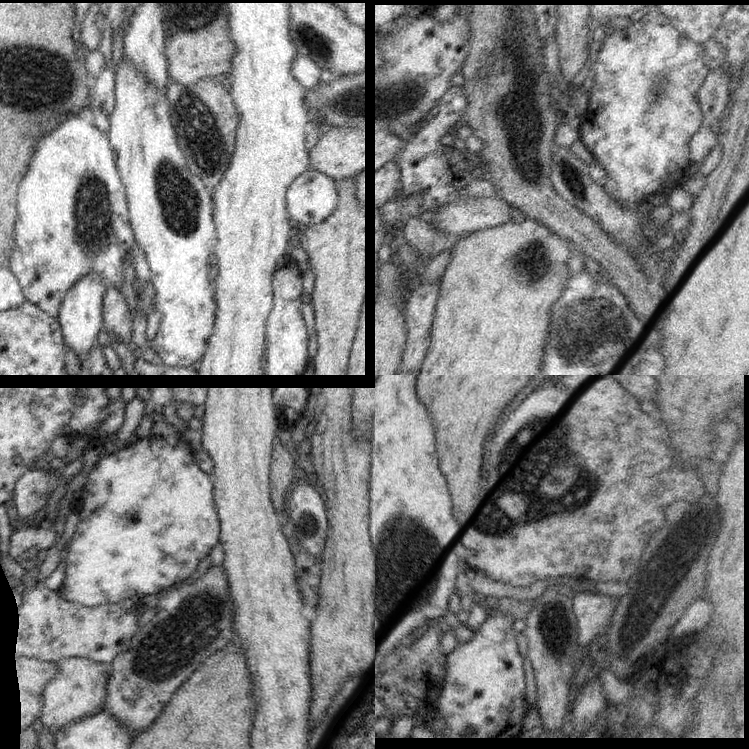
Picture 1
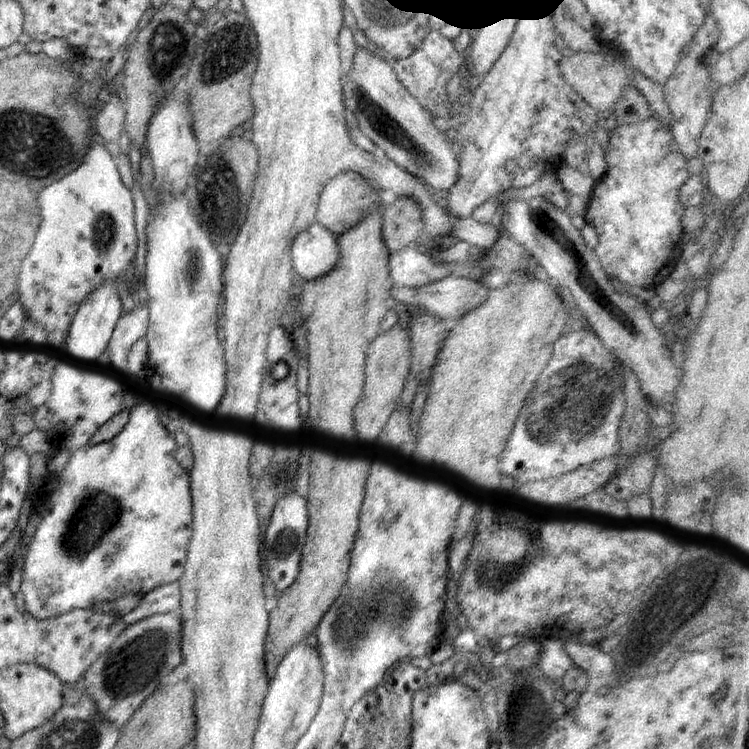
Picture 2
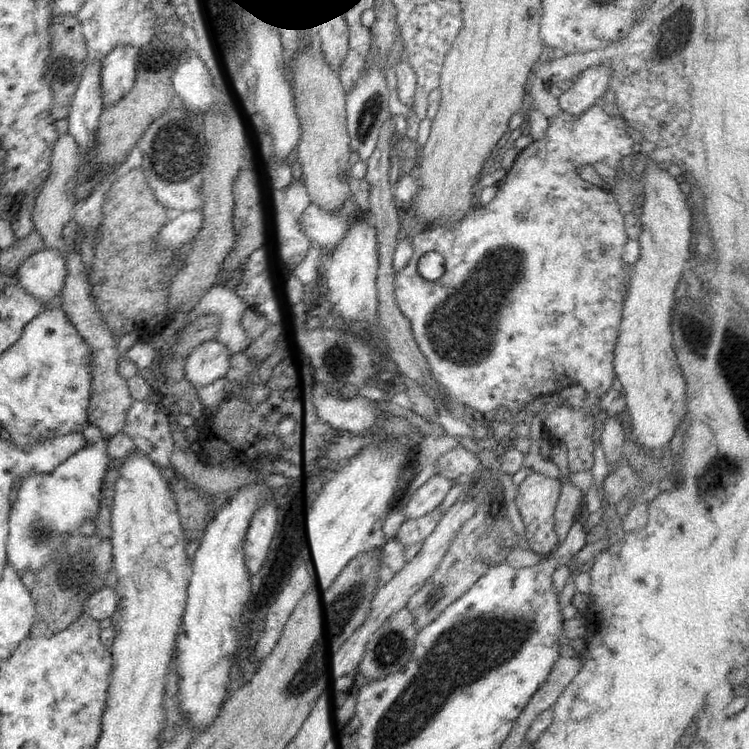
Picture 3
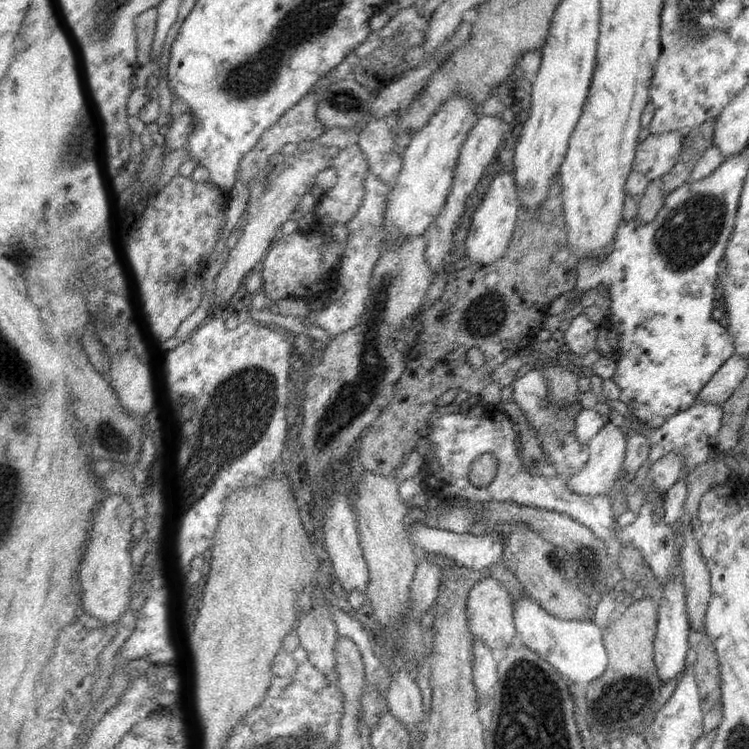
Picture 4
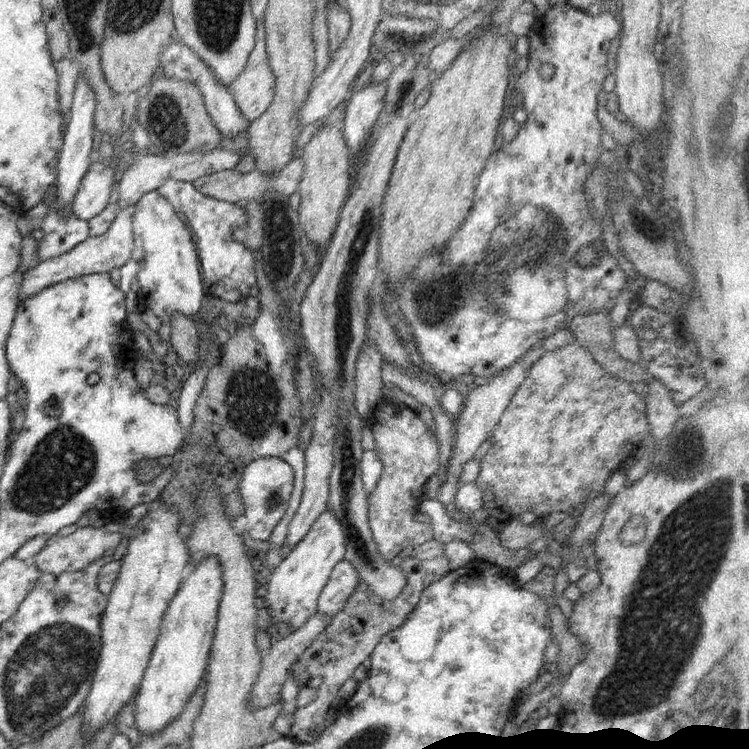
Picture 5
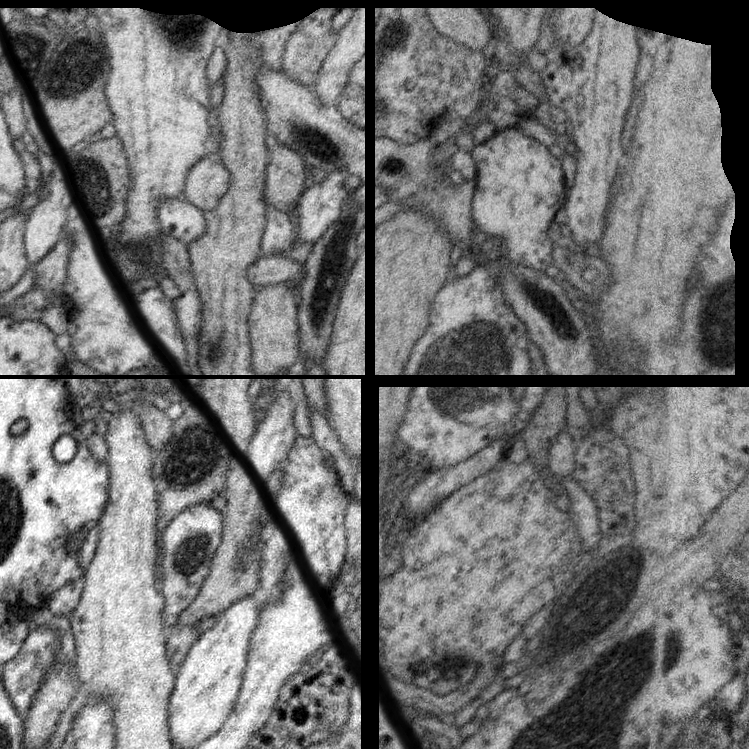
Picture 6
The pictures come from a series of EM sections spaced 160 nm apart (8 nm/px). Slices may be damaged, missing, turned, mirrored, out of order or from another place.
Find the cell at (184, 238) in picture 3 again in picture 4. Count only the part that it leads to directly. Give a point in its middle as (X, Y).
(606, 448)

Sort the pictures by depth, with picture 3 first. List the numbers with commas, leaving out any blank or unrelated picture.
3, 4, 5, 6, 2, 1

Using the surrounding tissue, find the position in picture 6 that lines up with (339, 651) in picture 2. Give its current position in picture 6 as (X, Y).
(259, 649)

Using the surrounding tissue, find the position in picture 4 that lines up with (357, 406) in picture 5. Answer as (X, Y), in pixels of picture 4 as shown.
(364, 306)

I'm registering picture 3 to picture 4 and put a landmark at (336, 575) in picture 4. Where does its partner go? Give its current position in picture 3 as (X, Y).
(379, 185)

